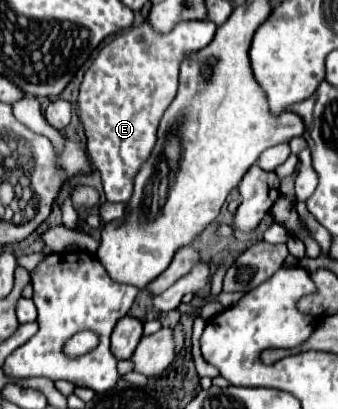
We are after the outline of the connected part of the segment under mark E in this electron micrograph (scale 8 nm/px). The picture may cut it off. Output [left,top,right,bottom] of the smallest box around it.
[80,20,216,202]

